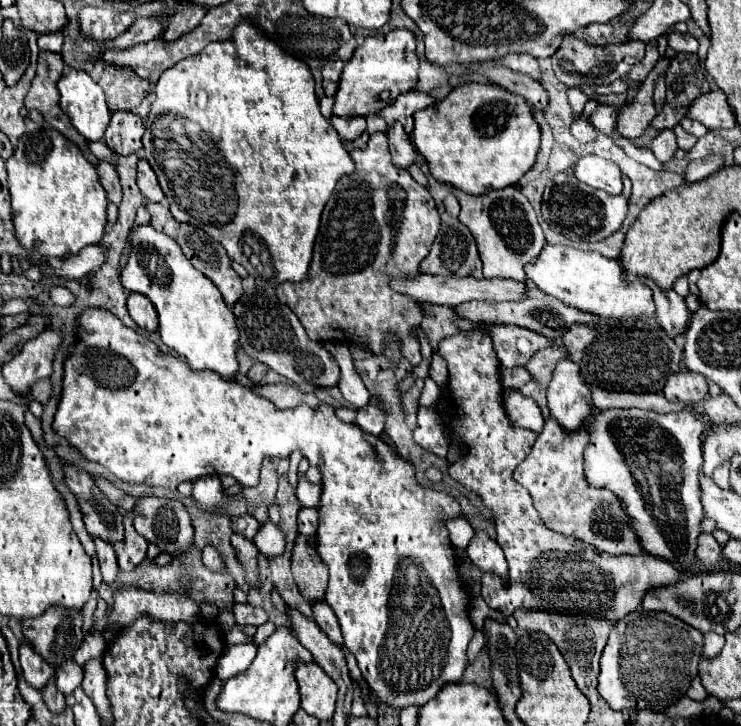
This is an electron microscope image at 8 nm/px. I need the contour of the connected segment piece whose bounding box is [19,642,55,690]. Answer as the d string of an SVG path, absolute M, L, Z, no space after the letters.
M21 642L19 654L21 654L21 668L27 684L41 690L53 678L55 668L51 668L51 664L47 664L45 660L39 660L39 654L31 648L31 644Z

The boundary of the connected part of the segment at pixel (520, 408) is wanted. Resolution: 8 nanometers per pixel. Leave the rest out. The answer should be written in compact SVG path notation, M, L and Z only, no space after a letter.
M507 390L505 412L509 422L513 422L513 426L517 428L525 428L531 432L541 432L543 428L543 416L537 402L515 390Z

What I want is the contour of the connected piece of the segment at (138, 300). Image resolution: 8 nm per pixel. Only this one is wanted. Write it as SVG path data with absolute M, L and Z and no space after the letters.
M131 292L127 298L127 310L131 318L137 322L137 326L145 330L157 330L157 316L155 316L155 306L147 296L139 296L139 292Z

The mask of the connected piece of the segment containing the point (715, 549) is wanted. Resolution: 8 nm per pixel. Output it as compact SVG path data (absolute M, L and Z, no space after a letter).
M705 534L699 538L699 548L697 548L697 558L705 564L711 566L713 570L719 568L721 562L721 546L719 542L713 538L713 534Z

